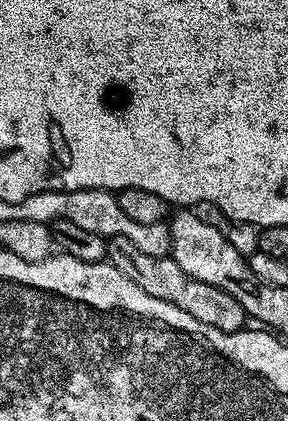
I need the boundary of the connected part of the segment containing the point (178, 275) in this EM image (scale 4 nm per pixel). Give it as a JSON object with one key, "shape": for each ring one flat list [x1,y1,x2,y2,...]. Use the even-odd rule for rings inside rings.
{"shape":[[118,236,111,239,108,244,107,261,122,276,134,280,142,292,150,292,150,296,158,296,158,300,166,300,166,304,174,304,174,308,182,308,182,312,190,312,196,322,210,324,218,328,218,332,238,332,245,329,246,315,244,306,234,300,234,296,229,296,227,292,222,292,222,288,214,288,210,284,202,284,201,279,194,276,186,276,182,268,170,256,150,256,138,248,126,236]]}

